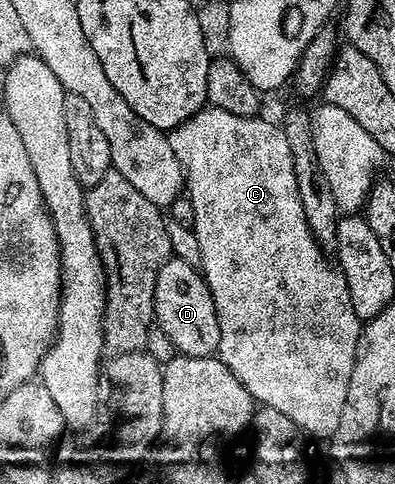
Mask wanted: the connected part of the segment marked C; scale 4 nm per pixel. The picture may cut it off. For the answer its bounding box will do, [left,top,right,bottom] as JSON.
[165,106,361,437]

